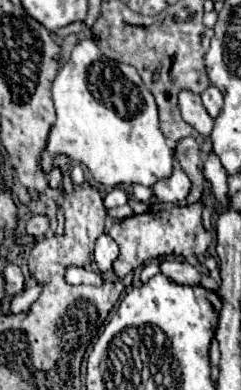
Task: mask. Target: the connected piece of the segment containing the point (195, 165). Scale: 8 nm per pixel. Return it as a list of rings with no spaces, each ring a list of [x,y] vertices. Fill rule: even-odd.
[[[184,137],[184,139],[178,141],[178,147],[176,147],[174,153],[176,153],[178,163],[182,165],[182,169],[186,171],[186,175],[192,181],[192,191],[186,199],[186,203],[192,205],[192,203],[200,201],[204,185],[206,185],[206,179],[204,179],[204,173],[202,173],[204,165],[202,165],[202,159],[200,159],[200,147],[194,141],[194,137]]]

